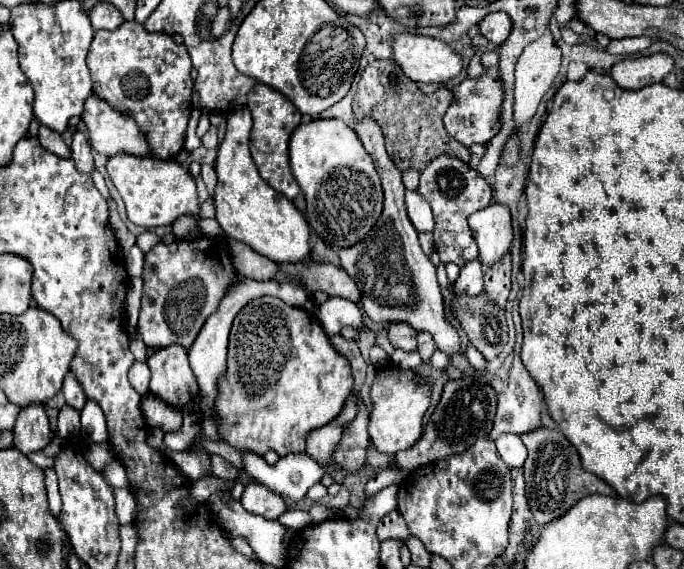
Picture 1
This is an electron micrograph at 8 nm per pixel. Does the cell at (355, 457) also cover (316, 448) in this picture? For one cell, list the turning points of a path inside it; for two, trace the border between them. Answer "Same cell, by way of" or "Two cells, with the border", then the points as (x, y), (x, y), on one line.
Two cells, with the border (332, 464), (333, 451), (336, 449), (344, 430), (347, 429), (347, 425), (353, 422), (359, 414), (361, 402)

